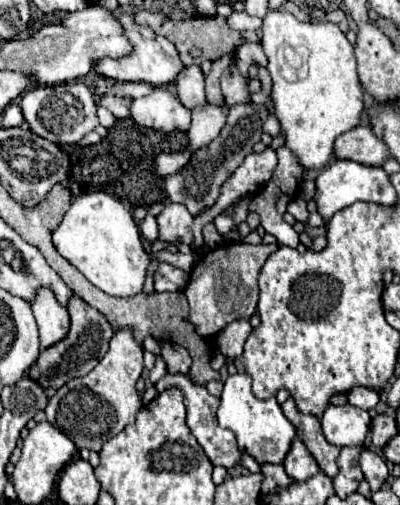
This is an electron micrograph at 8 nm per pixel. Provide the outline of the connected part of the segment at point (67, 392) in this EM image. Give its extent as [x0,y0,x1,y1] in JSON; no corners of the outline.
[46,328,144,452]

